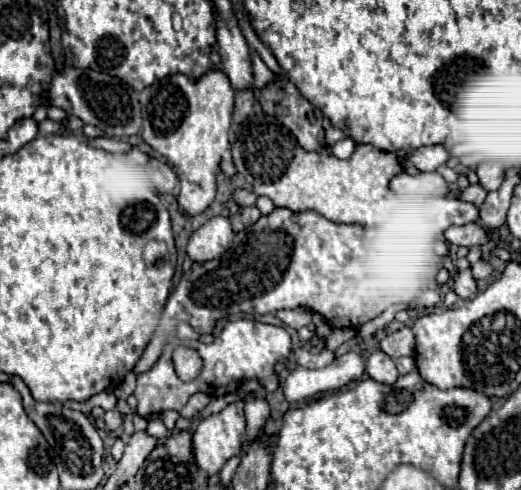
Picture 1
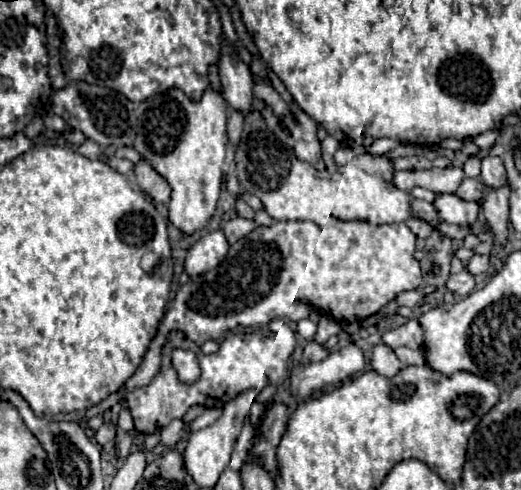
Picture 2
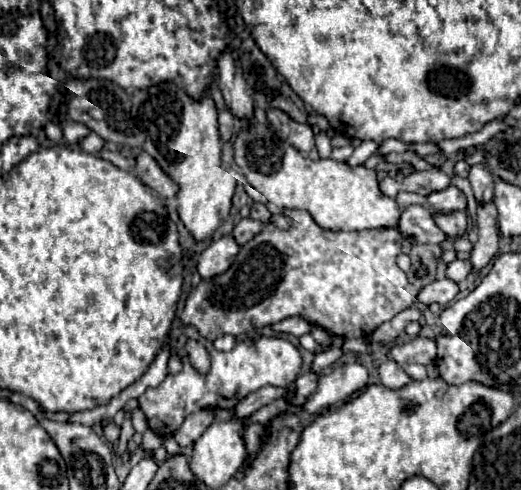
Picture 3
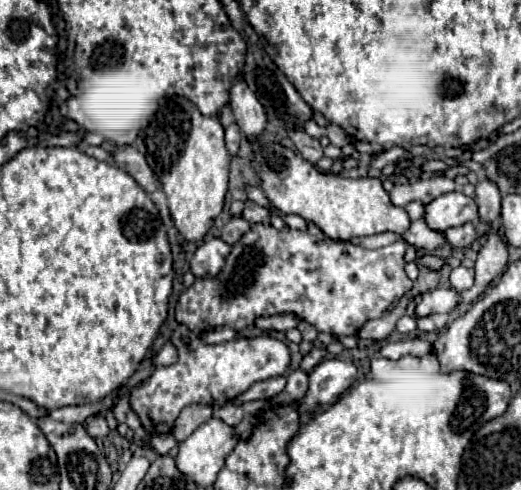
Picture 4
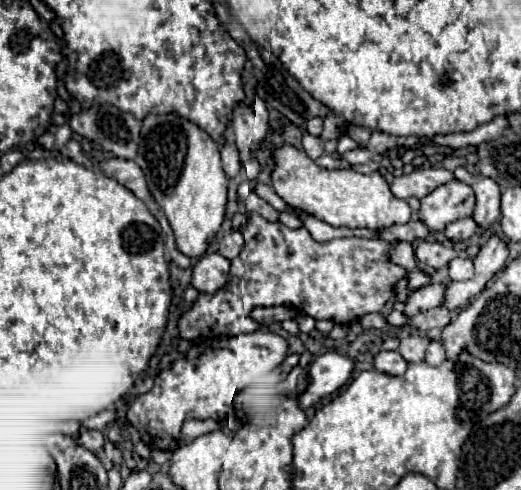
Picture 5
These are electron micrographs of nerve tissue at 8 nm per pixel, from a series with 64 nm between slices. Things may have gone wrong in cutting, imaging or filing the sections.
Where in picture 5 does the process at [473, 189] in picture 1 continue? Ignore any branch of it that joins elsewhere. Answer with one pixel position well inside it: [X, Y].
[453, 201]

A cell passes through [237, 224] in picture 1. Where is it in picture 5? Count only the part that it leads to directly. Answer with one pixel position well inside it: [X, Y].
[233, 244]

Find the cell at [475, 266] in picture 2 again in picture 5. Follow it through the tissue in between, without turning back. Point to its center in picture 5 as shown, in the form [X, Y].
[461, 269]

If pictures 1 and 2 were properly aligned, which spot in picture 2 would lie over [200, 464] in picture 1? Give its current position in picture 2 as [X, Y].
[197, 473]

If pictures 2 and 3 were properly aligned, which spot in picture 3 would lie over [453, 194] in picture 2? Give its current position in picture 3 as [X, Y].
[441, 197]

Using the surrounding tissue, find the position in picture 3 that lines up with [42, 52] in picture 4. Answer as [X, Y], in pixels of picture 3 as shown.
[33, 46]

